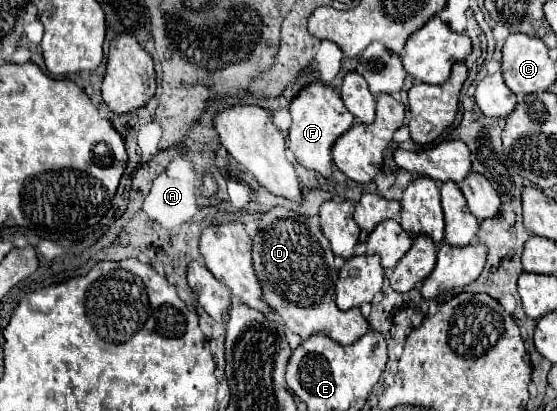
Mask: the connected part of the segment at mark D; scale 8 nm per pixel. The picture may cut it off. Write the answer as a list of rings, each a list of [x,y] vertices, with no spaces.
[[[272,208],[260,218],[260,230],[258,236],[254,238],[252,254],[254,254],[254,270],[262,284],[264,300],[280,314],[284,326],[294,334],[298,334],[302,340],[322,332],[330,336],[334,342],[348,346],[368,332],[370,326],[358,308],[342,312],[334,302],[334,284],[338,280],[338,272],[334,270],[334,254],[330,250],[330,242],[326,240],[326,236],[322,234],[320,226],[314,220],[286,208]]]

